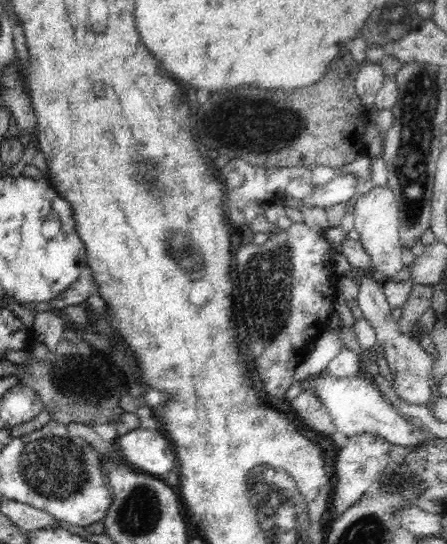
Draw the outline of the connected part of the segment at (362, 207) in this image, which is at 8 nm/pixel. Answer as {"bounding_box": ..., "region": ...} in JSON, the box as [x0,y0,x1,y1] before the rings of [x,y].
{"bounding_box":[350,185,401,280],"region":[[[375,185],[372,190],[356,197],[350,206],[354,216],[354,228],[360,235],[359,241],[370,256],[371,264],[382,280],[395,276],[401,268],[401,243],[399,238],[399,208],[393,189]]]}

